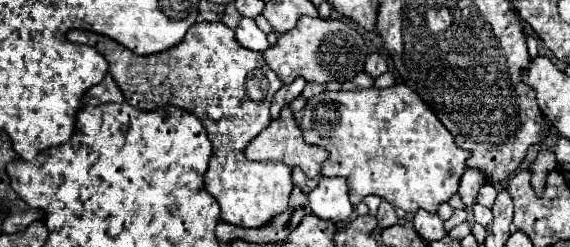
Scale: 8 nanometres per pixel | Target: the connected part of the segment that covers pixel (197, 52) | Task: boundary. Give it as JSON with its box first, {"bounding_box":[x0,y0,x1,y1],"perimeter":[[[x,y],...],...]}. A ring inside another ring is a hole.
{"bounding_box":[68,21,294,227],"perimeter":[[[216,21],[216,23],[194,23],[184,41],[180,41],[178,45],[170,47],[168,51],[162,53],[154,53],[154,55],[136,55],[134,51],[126,49],[124,45],[120,45],[118,41],[106,37],[106,35],[98,35],[86,29],[72,29],[68,31],[68,41],[72,43],[82,43],[82,45],[90,45],[94,47],[98,53],[104,55],[104,59],[110,65],[110,75],[116,79],[118,87],[122,89],[126,103],[130,103],[132,107],[138,109],[152,109],[152,107],[162,107],[162,105],[176,105],[176,107],[184,107],[186,111],[190,111],[192,115],[196,115],[198,119],[204,119],[204,127],[211,137],[213,153],[208,163],[208,171],[206,171],[206,191],[210,191],[216,201],[220,203],[220,219],[238,227],[262,227],[266,225],[276,213],[282,213],[288,207],[288,197],[290,191],[294,187],[292,183],[292,169],[284,167],[282,163],[272,163],[272,161],[248,161],[244,157],[244,149],[246,145],[260,135],[268,125],[270,125],[270,101],[274,97],[274,93],[282,87],[280,79],[274,75],[274,71],[266,65],[262,53],[250,51],[246,47],[242,47],[236,39],[234,39],[234,31],[230,27],[226,27],[224,23]],[[208,103],[214,103],[218,107],[222,107],[224,111],[223,117],[216,123],[210,121],[204,115],[204,107]]]}

